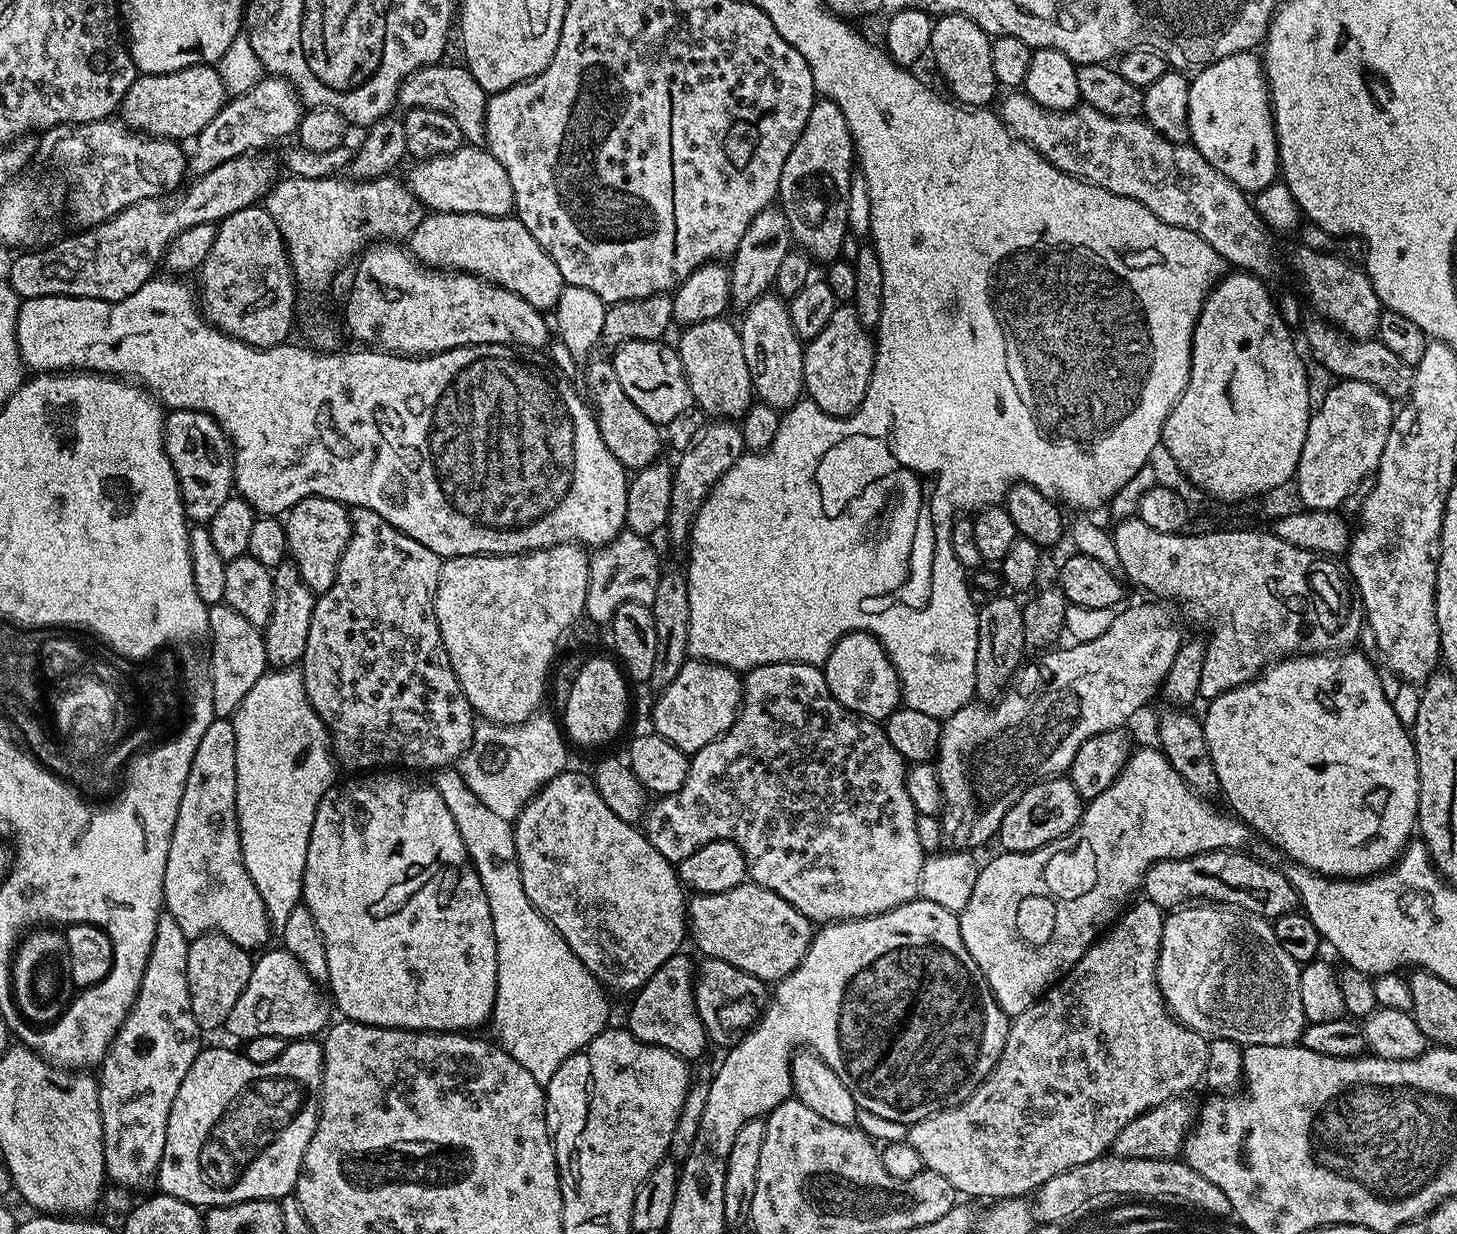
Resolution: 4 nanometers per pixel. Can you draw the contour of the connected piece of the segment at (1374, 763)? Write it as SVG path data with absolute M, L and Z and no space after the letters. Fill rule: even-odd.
M1341 650L1335 654L1305 654L1302 656L1289 656L1283 660L1277 660L1275 664L1269 664L1255 680L1251 680L1249 684L1238 686L1234 690L1224 692L1220 696L1215 696L1207 705L1208 713L1202 716L1204 725L1204 733L1206 734L1206 742L1210 746L1210 758L1214 758L1214 770L1218 774L1218 782L1220 783L1220 791L1223 799L1228 799L1227 807L1239 819L1243 820L1257 837L1260 836L1264 840L1269 840L1276 848L1281 848L1289 857L1287 858L1293 864L1300 864L1304 868L1309 868L1311 872L1317 872L1320 876L1331 876L1341 880L1359 880L1366 876L1374 876L1378 872L1383 872L1392 867L1400 858L1400 853L1404 851L1410 837L1413 835L1414 829L1417 827L1416 811L1418 810L1418 792L1419 792L1419 776L1418 762L1415 756L1415 746L1413 737L1410 735L1409 729L1400 721L1400 716L1396 713L1394 705L1388 701L1388 696L1384 693L1384 684L1380 681L1380 676L1376 673L1376 668L1357 650Z

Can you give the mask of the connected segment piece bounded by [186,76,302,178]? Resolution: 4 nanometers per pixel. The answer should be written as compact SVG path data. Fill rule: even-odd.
M264 77L250 91L231 97L224 108L195 137L196 146L188 156L187 175L192 178L205 176L222 162L267 149L264 147L290 132L295 133L301 115L302 101L293 85L280 77Z

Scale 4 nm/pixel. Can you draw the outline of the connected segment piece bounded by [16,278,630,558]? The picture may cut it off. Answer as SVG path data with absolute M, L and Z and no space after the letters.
M159 278L148 280L141 288L134 290L134 294L130 294L121 300L95 300L94 298L82 298L81 296L39 296L38 298L24 300L18 310L16 341L20 347L20 358L24 361L25 369L31 370L36 374L55 374L69 370L91 370L117 378L131 378L133 381L139 382L143 387L147 388L148 391L160 401L165 409L175 410L177 408L189 408L195 412L210 413L210 415L220 423L221 430L224 431L224 433L228 435L229 440L232 441L232 450L236 453L235 491L250 505L253 512L260 516L279 517L281 514L287 514L298 502L302 502L302 498L325 496L345 506L374 510L379 516L386 518L386 522L390 522L394 525L399 532L405 532L410 538L422 542L422 546L434 550L434 554L438 554L442 558L451 558L453 556L511 556L521 552L531 552L533 548L549 548L555 544L585 542L584 540L597 540L596 544L601 546L610 543L625 531L626 525L624 519L626 518L626 494L628 493L629 473L620 465L618 458L614 458L614 454L610 454L606 450L606 442L602 442L598 438L592 438L592 440L576 440L576 428L572 425L571 383L573 381L568 378L561 379L559 392L559 390L552 385L550 377L543 376L534 365L527 364L526 361L519 360L519 358L516 357L518 352L515 347L507 344L467 344L461 348L451 348L445 352L424 354L419 358L413 358L403 354L393 354L387 350L364 350L368 352L344 352L345 350L317 352L308 346L299 348L298 345L292 344L293 342L276 344L273 348L255 348L246 342L242 342L238 338L226 335L225 332L219 332L214 325L208 323L208 321L204 319L198 307L197 293L193 291L193 289L191 292L191 290L183 284L183 279L168 279L172 280L159 280Z

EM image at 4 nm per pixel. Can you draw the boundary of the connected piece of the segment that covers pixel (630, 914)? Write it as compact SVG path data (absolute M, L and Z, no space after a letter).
M572 771L560 772L550 782L546 782L514 821L516 853L522 874L522 890L526 890L526 898L530 898L533 906L554 925L558 934L562 934L562 938L568 943L570 950L574 950L574 954L578 954L582 966L586 966L586 970L590 970L590 974L594 974L605 989L613 988L616 992L635 994L671 956L675 956L681 951L680 943L686 940L688 932L686 895L684 896L686 888L677 876L677 869L674 867L673 861L658 854L658 850L654 850L647 835L637 825L622 822L622 818L618 818L618 814L614 814L614 810L610 810L610 806L606 806L606 802L602 802L602 794L598 794L591 775L584 773L583 776L580 772Z

